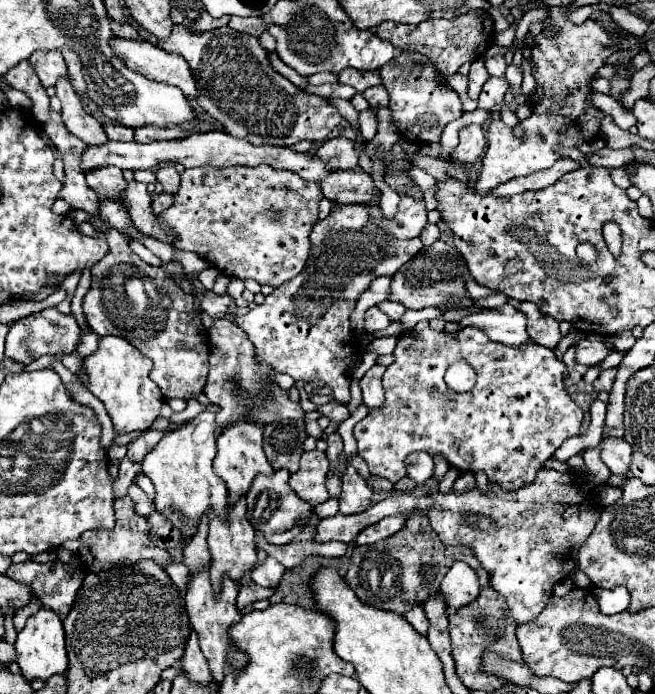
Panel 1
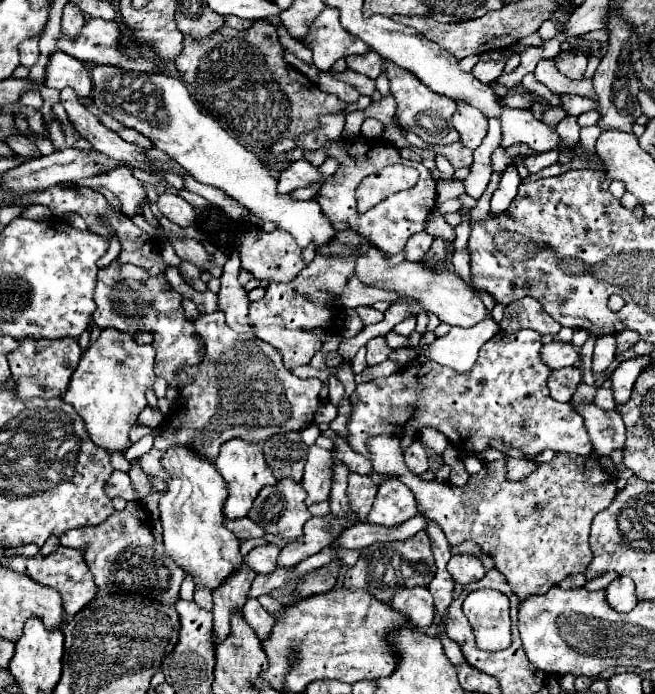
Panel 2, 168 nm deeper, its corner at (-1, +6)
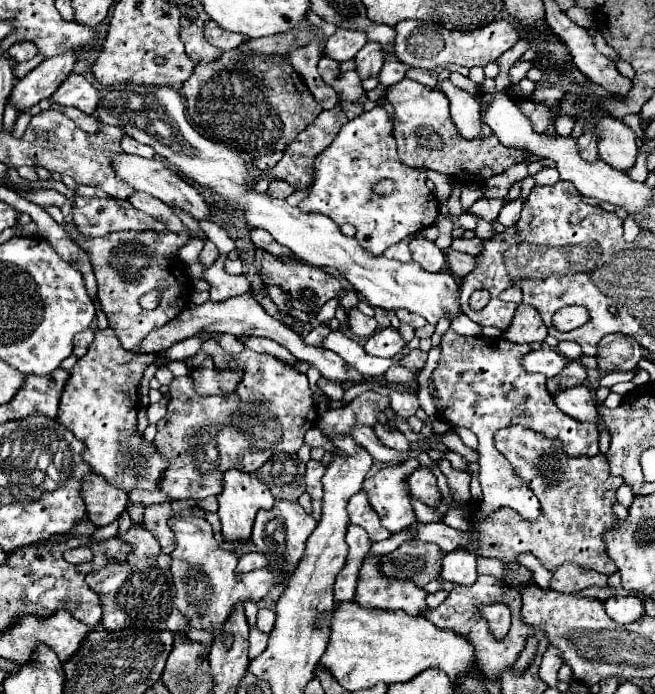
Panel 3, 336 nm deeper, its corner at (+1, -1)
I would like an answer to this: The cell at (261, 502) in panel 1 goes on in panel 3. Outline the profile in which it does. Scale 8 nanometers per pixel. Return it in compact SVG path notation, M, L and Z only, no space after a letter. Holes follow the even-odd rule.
M277 500L273 508L257 512L251 540L255 542L259 552L267 554L269 568L273 568L275 572L285 572L285 570L291 570L301 560L305 552L305 542L309 534L315 530L315 526L317 522L299 506L299 502Z

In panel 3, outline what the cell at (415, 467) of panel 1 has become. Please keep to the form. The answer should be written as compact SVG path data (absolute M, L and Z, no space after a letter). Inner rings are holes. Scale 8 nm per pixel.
M419 466L411 476L409 476L409 490L413 496L417 496L421 502L427 506L437 506L439 504L439 490L437 490L437 478L427 466Z

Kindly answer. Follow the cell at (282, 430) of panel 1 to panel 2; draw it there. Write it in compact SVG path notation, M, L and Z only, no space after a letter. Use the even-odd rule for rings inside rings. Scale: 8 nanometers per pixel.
M299 431L279 433L263 443L263 457L277 481L291 477L299 483L307 459L307 445L301 441Z

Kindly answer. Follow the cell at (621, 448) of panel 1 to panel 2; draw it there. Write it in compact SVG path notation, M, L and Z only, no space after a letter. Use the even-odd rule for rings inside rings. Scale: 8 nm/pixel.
M583 403L575 409L583 417L593 449L599 455L611 455L625 445L625 425L617 411L599 409L595 403Z

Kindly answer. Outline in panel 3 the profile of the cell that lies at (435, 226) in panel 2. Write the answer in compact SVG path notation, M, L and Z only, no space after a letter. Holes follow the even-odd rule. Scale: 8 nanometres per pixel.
M449 250L447 262L449 262L451 272L457 274L457 276L461 276L461 278L463 278L469 270L473 270L473 256L463 254L463 252L457 252L457 250Z

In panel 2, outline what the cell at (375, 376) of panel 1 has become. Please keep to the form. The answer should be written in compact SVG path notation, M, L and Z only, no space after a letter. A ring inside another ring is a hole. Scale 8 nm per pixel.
M373 337L365 347L367 347L367 365L377 365L385 361L387 355L391 353L391 347L387 345L385 337Z

